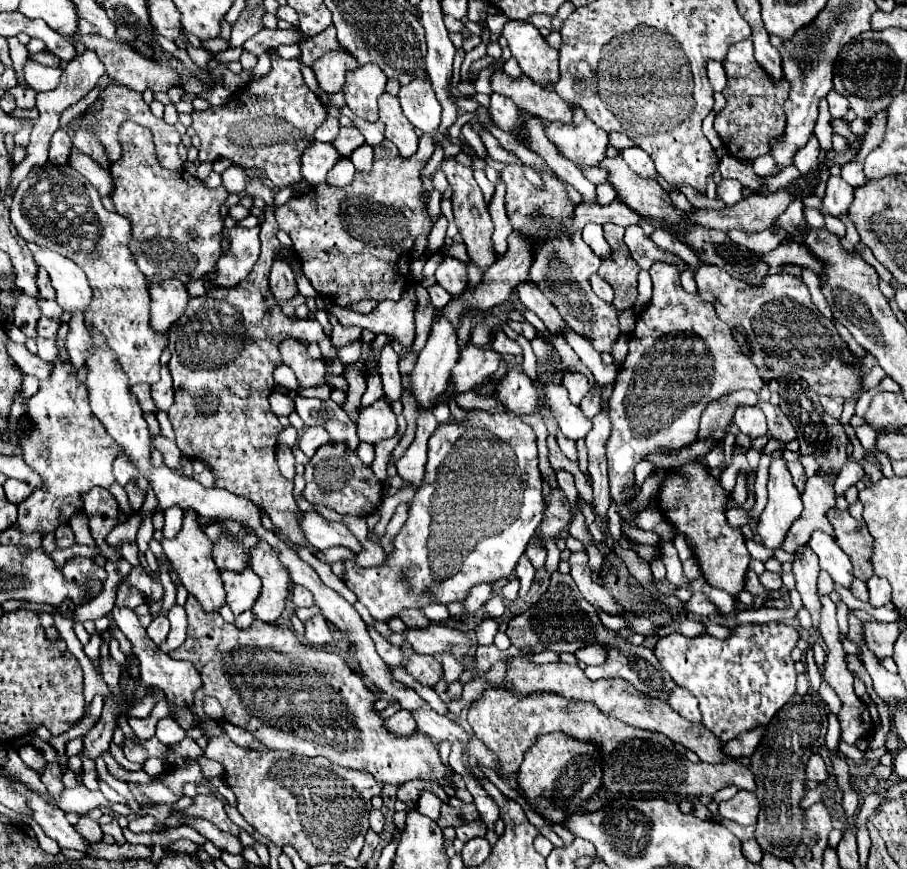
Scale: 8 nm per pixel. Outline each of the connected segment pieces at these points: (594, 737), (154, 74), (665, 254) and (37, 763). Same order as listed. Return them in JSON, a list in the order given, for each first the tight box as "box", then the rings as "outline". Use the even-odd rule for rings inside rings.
[{"box":[468,687,756,797],"outline":[[[494,687],[488,689],[482,699],[470,705],[468,723],[472,725],[476,737],[480,737],[480,741],[484,741],[488,749],[494,749],[504,773],[518,771],[524,751],[528,751],[540,735],[562,731],[570,737],[576,737],[578,741],[588,741],[600,749],[602,785],[610,793],[660,793],[698,797],[714,795],[726,785],[736,785],[738,789],[746,791],[756,789],[752,771],[742,763],[690,763],[686,755],[678,753],[674,743],[668,741],[668,737],[664,737],[662,733],[648,733],[644,729],[624,725],[622,721],[604,717],[604,713],[596,709],[596,705],[588,705],[586,701],[568,701],[566,697],[558,697],[558,693],[518,695],[506,687]]]},{"box":[66,35,182,93],"outline":[[[72,35],[72,37],[66,37],[66,39],[72,41],[72,45],[84,43],[86,49],[92,49],[100,57],[100,61],[104,63],[106,73],[108,73],[108,77],[112,81],[122,83],[122,85],[138,91],[138,93],[144,93],[146,89],[150,89],[150,91],[166,91],[170,87],[182,85],[182,79],[180,79],[178,71],[174,71],[174,69],[170,69],[170,67],[166,67],[166,65],[162,65],[158,61],[150,61],[150,59],[142,57],[130,45],[124,45],[124,43],[118,43],[118,41],[110,41],[110,39],[104,39],[100,35],[84,35],[84,37]]]},{"box":[624,225,688,273],"outline":[[[630,225],[630,227],[626,227],[624,243],[630,247],[632,257],[634,257],[634,261],[640,265],[640,269],[650,269],[654,261],[674,263],[674,265],[678,265],[680,273],[688,269],[688,267],[686,267],[678,257],[674,257],[670,251],[658,247],[658,245],[644,233],[644,229],[642,229],[640,225]]]},{"box":[18,743,46,771],"outline":[[[24,743],[24,745],[18,747],[18,755],[20,755],[20,759],[22,759],[28,767],[32,767],[34,771],[42,771],[44,765],[46,765],[46,761],[40,757],[40,753],[38,753],[32,745],[28,745],[28,743]]]}]

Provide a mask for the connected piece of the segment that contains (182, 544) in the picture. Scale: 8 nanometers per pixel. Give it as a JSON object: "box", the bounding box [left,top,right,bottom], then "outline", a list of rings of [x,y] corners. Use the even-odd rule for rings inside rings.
{"box":[162,511,226,613],"outline":[[[186,511],[182,531],[174,539],[162,539],[162,547],[164,547],[166,557],[172,561],[174,571],[178,573],[182,585],[188,589],[188,593],[200,601],[200,605],[204,607],[206,613],[218,613],[226,605],[224,585],[220,581],[220,571],[216,569],[216,565],[212,561],[212,551],[210,551],[212,545],[210,545],[208,537],[202,533],[200,525],[196,523],[194,511]]]}

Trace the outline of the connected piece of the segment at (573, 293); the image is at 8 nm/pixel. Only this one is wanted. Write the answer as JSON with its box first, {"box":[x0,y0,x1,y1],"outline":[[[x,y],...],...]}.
{"box":[500,165,620,353],"outline":[[[530,165],[534,171],[540,173],[544,187],[536,189],[526,177],[524,169],[504,169],[500,173],[502,181],[506,183],[506,215],[514,231],[522,233],[534,243],[532,267],[530,267],[530,281],[556,305],[562,319],[582,337],[590,339],[598,353],[610,353],[612,341],[620,335],[618,329],[618,311],[614,305],[596,297],[590,287],[590,275],[598,271],[600,257],[584,243],[582,231],[568,233],[564,229],[566,221],[572,221],[576,205],[568,197],[564,183],[552,175],[548,165],[544,169]]]}

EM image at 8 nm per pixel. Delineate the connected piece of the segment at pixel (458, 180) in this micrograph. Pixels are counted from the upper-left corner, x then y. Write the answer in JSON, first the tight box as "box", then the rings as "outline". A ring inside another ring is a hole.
{"box":[442,159,498,271],"outline":[[[448,159],[444,165],[442,165],[442,171],[446,173],[448,177],[448,183],[452,185],[452,205],[454,205],[454,221],[460,229],[460,235],[468,247],[468,255],[472,259],[472,263],[476,263],[482,271],[486,271],[496,259],[498,255],[494,253],[492,249],[492,241],[490,241],[490,235],[494,231],[492,227],[492,221],[490,221],[490,215],[488,215],[488,207],[484,203],[484,197],[482,197],[482,191],[480,187],[476,185],[474,177],[472,177],[472,169],[466,167],[466,165],[458,165],[454,159]]]}

